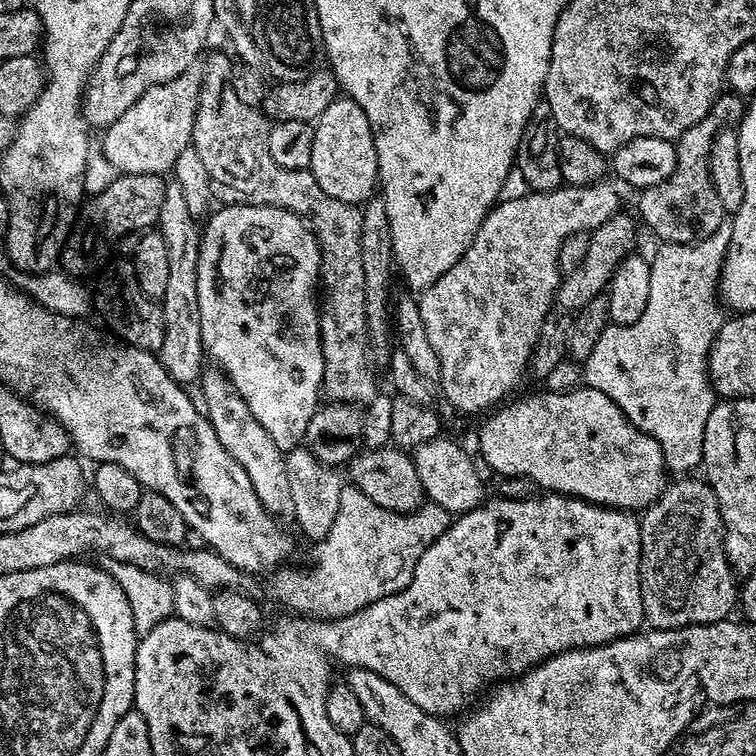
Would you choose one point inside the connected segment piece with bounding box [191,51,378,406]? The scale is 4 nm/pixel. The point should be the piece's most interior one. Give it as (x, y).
(231, 138)

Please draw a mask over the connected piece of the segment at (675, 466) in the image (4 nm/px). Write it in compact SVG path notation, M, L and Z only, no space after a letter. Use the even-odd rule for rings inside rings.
M726 222L722 226L718 226L718 230L714 230L714 234L710 234L693 244L661 243L659 245L660 249L653 256L650 256L650 294L647 299L646 308L642 311L642 316L632 325L609 323L608 328L602 330L602 338L598 338L598 346L594 346L594 350L582 364L583 383L594 390L602 390L602 394L606 394L606 398L613 400L622 410L622 414L626 414L626 418L636 428L645 432L650 438L654 438L658 442L658 446L662 446L662 454L664 455L664 463L667 471L669 473L676 472L672 474L688 474L691 473L688 472L691 468L699 469L701 467L702 438L706 434L706 418L710 418L710 410L718 403L718 397L712 388L712 381L708 379L708 351L712 349L714 338L718 334L718 330L724 325L726 319L725 309L718 303L716 295L718 292L720 269L724 266L724 256L728 252L731 237L732 225Z

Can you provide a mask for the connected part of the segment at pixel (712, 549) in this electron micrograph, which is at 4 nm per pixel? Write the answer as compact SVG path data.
M676 478L661 492L659 498L648 508L643 509L639 517L640 522L640 589L642 590L642 606L644 619L653 629L658 628L691 628L701 624L719 624L727 621L728 616L738 604L738 577L730 566L724 553L724 523L718 510L718 498L714 498L714 490L703 479L688 480L692 478Z

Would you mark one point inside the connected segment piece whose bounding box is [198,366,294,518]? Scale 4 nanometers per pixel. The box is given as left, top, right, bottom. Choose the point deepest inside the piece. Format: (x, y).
(243, 437)

